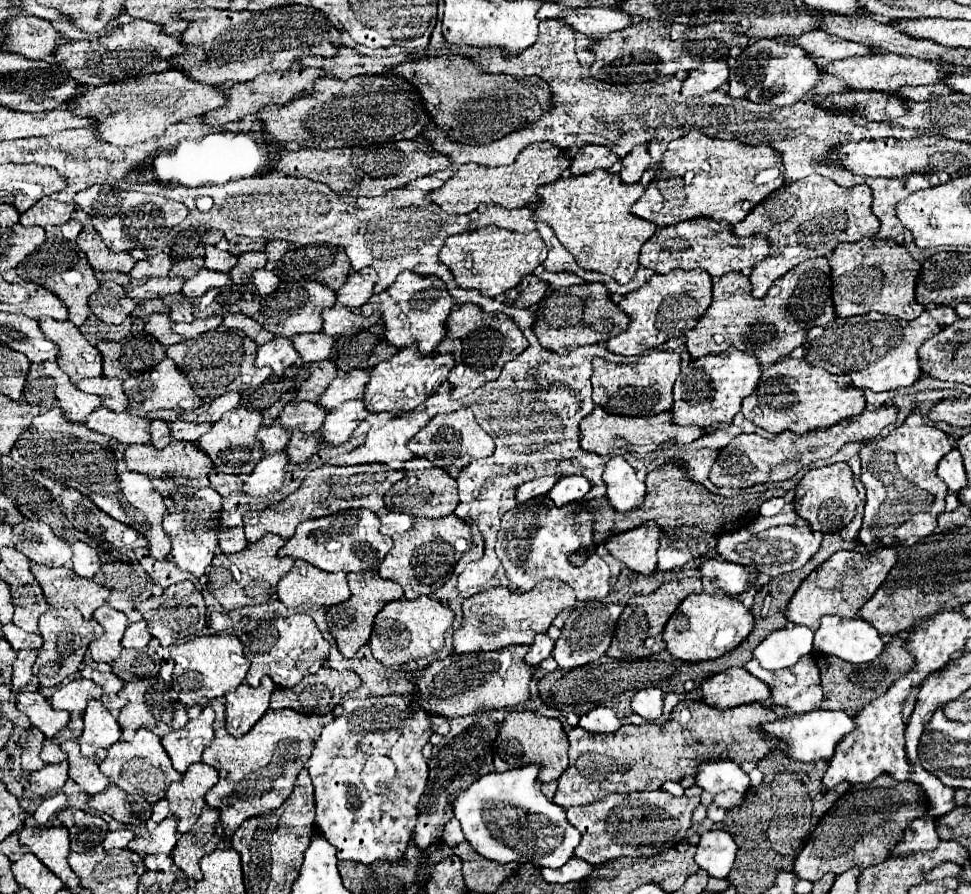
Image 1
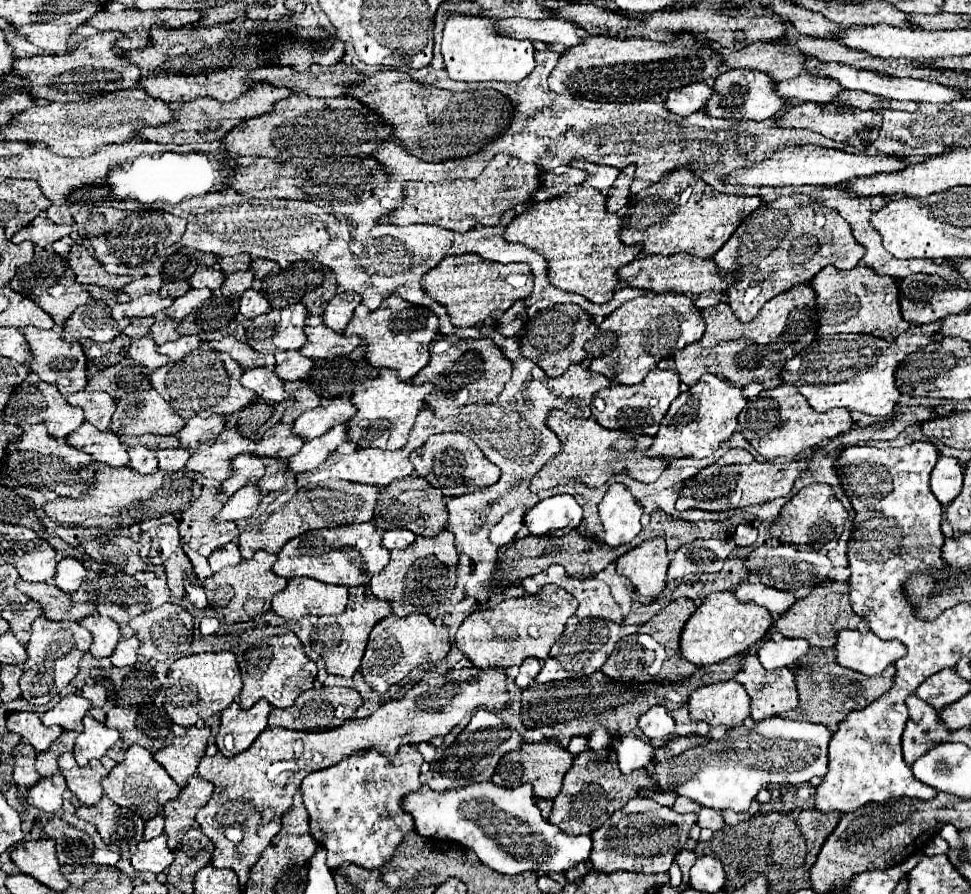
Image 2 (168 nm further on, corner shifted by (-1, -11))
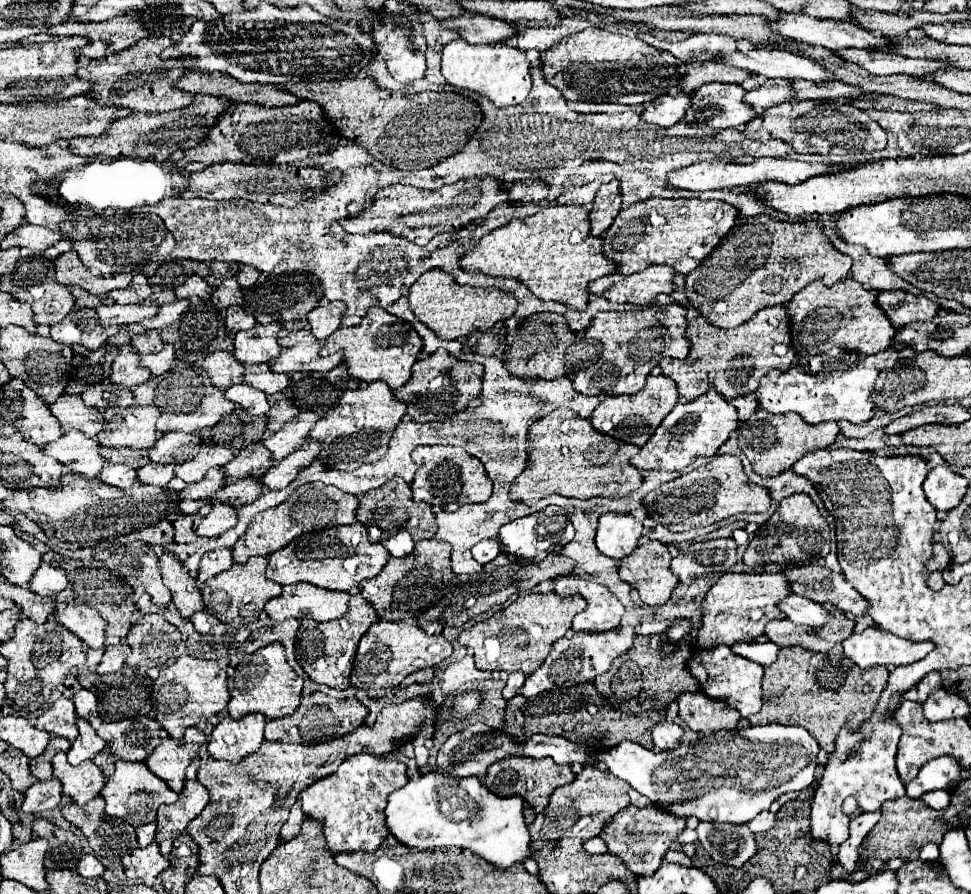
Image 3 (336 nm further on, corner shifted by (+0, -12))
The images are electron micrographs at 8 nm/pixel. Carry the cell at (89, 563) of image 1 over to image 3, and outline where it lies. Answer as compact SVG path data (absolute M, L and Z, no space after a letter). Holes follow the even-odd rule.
M43 563L39 571L35 571L35 577L29 585L29 589L33 589L35 593L43 595L43 597L55 597L59 591L63 591L69 585L69 577L63 569L57 569L49 563Z

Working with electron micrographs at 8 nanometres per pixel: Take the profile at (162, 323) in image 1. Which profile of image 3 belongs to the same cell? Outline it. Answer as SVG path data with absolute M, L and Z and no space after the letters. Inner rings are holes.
M125 349L123 353L119 353L113 361L113 371L111 371L111 381L125 385L129 389L133 389L135 385L147 381L151 377L151 371L147 367L141 365L139 353L135 349Z

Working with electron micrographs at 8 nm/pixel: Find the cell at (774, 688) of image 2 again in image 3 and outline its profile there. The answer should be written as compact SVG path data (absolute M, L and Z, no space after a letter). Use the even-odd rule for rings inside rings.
M719 645L719 649L707 651L703 653L701 649L693 647L695 653L691 655L689 661L689 669L691 673L695 673L701 689L713 697L713 699L725 699L731 707L735 705L739 709L739 713L743 715L743 719L749 719L753 713L759 713L759 709L763 707L763 689L761 689L761 677L763 677L763 667L741 657L735 655L731 651L731 647L727 645Z

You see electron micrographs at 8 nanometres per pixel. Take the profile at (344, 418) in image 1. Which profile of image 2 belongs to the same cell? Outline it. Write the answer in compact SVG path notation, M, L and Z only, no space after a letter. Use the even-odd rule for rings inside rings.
M340 424L316 440L304 442L300 452L288 460L288 470L294 474L314 470L344 442L344 438L346 438L346 426Z

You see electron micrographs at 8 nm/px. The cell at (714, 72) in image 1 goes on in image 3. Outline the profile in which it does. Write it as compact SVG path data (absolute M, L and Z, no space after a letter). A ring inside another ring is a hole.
M679 93L675 97L661 95L653 101L651 107L647 107L643 111L641 117L647 123L655 123L655 125L661 125L661 127L671 127L685 117L689 107L691 107L691 95L687 95L687 93Z

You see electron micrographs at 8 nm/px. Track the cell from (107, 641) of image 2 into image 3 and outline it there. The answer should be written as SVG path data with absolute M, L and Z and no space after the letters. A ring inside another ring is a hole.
M67 605L65 609L57 607L55 619L61 621L61 625L75 633L91 649L101 649L105 645L107 621L95 609L85 605Z

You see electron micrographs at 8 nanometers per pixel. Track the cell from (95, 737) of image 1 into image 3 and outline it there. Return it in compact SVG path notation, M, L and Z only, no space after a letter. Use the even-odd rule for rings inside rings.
M77 719L77 727L79 727L79 737L73 741L69 753L67 753L67 759L71 765L79 765L87 759L93 759L99 751L103 751L103 747L107 745L99 735L97 731L91 727L89 721L85 719Z

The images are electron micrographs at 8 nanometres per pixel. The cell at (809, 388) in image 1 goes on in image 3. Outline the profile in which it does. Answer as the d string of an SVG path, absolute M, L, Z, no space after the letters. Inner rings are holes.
M757 409L751 415L751 419L741 421L737 427L739 447L745 451L747 459L751 461L753 469L759 475L777 475L777 473L785 471L795 461L799 461L799 457L803 457L805 453L829 447L837 439L837 435L839 435L837 421L825 421L819 425L809 425L797 413L773 415L765 409Z

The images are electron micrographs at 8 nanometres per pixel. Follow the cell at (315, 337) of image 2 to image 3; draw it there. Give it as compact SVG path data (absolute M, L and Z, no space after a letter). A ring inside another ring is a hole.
M309 329L291 331L289 335L281 337L279 341L283 345L283 353L275 363L271 365L271 371L277 373L295 373L295 371L331 371L333 365L343 361L343 353L333 353L327 357L321 357L321 341L315 339L315 335Z

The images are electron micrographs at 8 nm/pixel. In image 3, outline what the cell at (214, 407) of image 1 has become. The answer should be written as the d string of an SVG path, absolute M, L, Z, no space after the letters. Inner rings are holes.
M173 431L165 433L159 437L155 447L151 449L149 457L155 463L183 463L195 457L203 447L203 441L197 433L183 433L183 431Z

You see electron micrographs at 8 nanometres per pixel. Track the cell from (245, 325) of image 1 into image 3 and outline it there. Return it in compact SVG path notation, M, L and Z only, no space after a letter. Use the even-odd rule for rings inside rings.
M213 351L203 359L203 367L207 369L211 381L219 385L219 389L227 389L231 385L241 383L245 375L245 365L241 365L237 357L227 351Z

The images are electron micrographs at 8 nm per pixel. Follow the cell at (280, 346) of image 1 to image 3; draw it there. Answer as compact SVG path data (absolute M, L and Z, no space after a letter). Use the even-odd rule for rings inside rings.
M239 383L239 385L233 385L231 389L227 389L227 399L241 405L251 417L265 415L271 409L267 395L247 383Z

